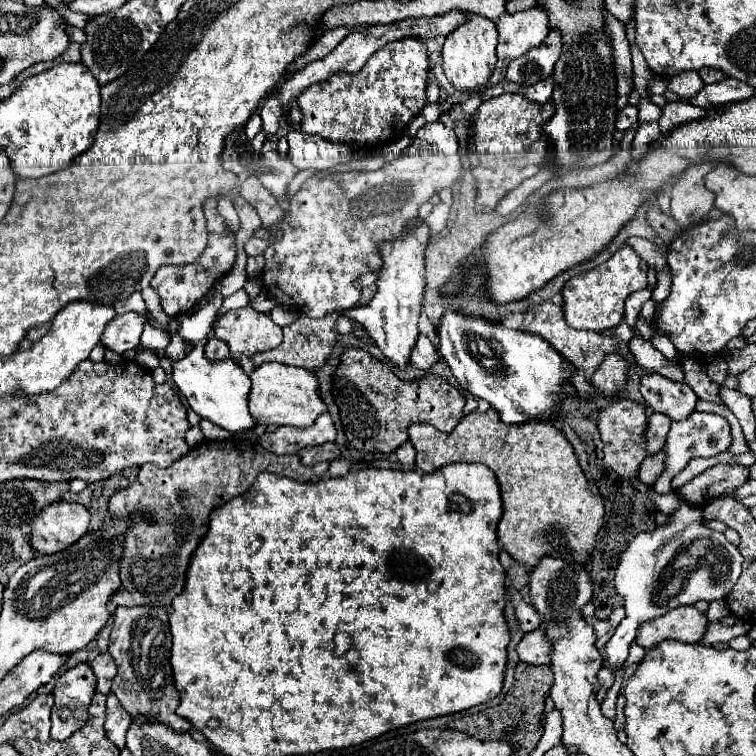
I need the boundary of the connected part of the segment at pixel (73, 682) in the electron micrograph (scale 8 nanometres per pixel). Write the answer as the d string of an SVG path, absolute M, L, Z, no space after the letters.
M79 663L57 679L53 689L55 705L51 711L51 737L55 741L65 741L87 723L87 709L95 695L95 685L95 673L89 663Z

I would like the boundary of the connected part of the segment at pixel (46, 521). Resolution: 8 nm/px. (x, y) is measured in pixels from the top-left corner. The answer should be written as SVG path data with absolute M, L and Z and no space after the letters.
M51 503L33 519L29 543L37 553L63 551L89 531L89 517L81 503Z

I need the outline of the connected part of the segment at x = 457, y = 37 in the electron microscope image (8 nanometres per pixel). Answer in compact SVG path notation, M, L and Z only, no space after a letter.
M469 15L469 21L457 27L451 35L447 35L447 41L443 45L443 71L449 83L459 93L479 93L481 87L489 81L489 77L495 71L497 65L495 47L497 47L495 23L487 17Z

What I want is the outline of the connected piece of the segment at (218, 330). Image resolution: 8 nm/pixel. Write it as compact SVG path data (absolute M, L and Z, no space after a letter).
M247 305L227 311L215 325L215 337L229 345L231 359L239 363L241 355L253 357L279 347L283 341L283 331L271 321L269 315Z

